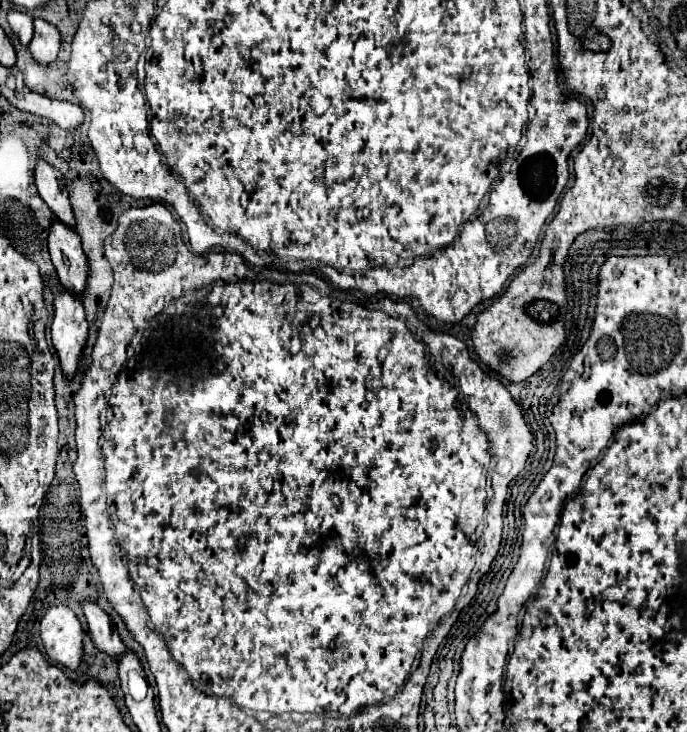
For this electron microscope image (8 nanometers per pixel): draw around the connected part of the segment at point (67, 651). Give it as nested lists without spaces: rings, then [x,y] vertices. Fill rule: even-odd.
[[[67,606],[51,608],[45,614],[41,620],[41,640],[53,662],[71,670],[79,668],[83,654],[83,630],[77,616]]]

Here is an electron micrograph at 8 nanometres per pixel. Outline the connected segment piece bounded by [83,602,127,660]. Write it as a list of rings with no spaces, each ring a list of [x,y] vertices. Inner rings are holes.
[[[85,602],[83,610],[85,610],[85,618],[87,618],[87,624],[89,624],[89,634],[91,634],[93,644],[101,652],[119,660],[119,656],[123,656],[127,652],[127,648],[121,642],[121,638],[119,638],[115,626],[111,624],[109,616],[95,602]]]

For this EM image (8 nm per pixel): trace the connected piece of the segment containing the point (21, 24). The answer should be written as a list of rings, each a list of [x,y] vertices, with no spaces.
[[[9,10],[7,20],[11,24],[11,30],[15,32],[15,36],[19,38],[19,42],[23,46],[27,46],[33,38],[33,18],[25,12],[17,12],[17,10]]]

